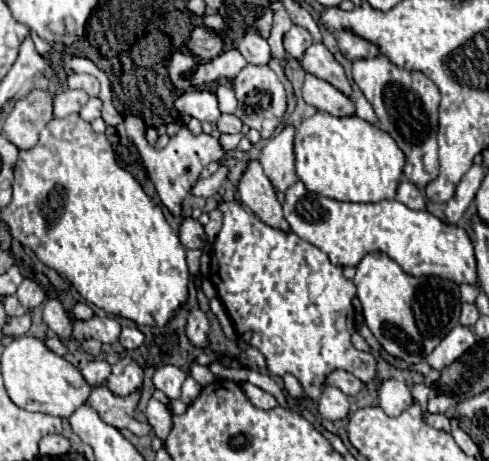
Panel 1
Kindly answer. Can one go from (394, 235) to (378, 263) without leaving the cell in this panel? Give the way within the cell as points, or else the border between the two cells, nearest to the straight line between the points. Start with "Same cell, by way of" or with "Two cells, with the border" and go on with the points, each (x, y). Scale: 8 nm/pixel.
Two cells, with the border (356, 267), (367, 254), (384, 252), (389, 255), (391, 260), (397, 262), (403, 269), (403, 272), (409, 274), (409, 276), (434, 276)

